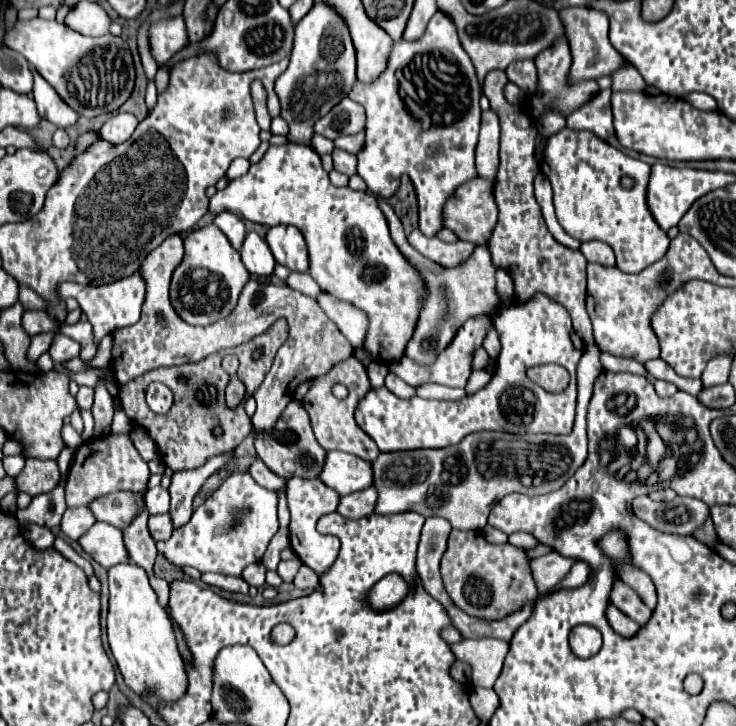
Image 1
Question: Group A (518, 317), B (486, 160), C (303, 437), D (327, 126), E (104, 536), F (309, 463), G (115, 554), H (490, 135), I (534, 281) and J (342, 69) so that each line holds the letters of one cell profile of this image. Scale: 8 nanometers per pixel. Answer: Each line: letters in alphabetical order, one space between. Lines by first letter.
A
B H
C F
D
E G
I
J

